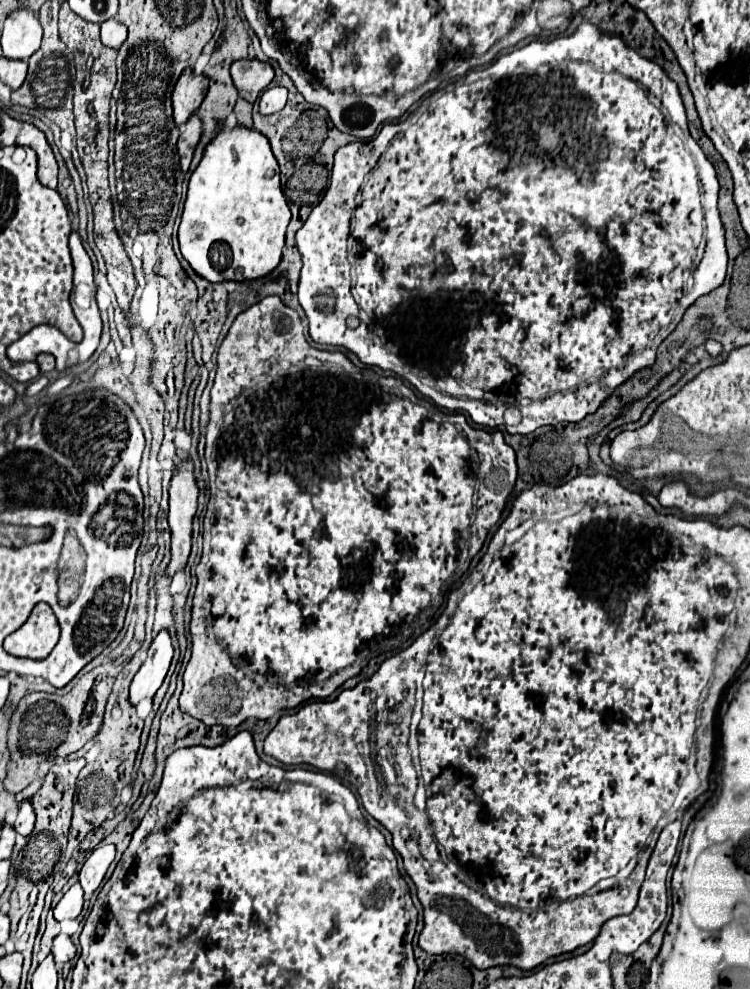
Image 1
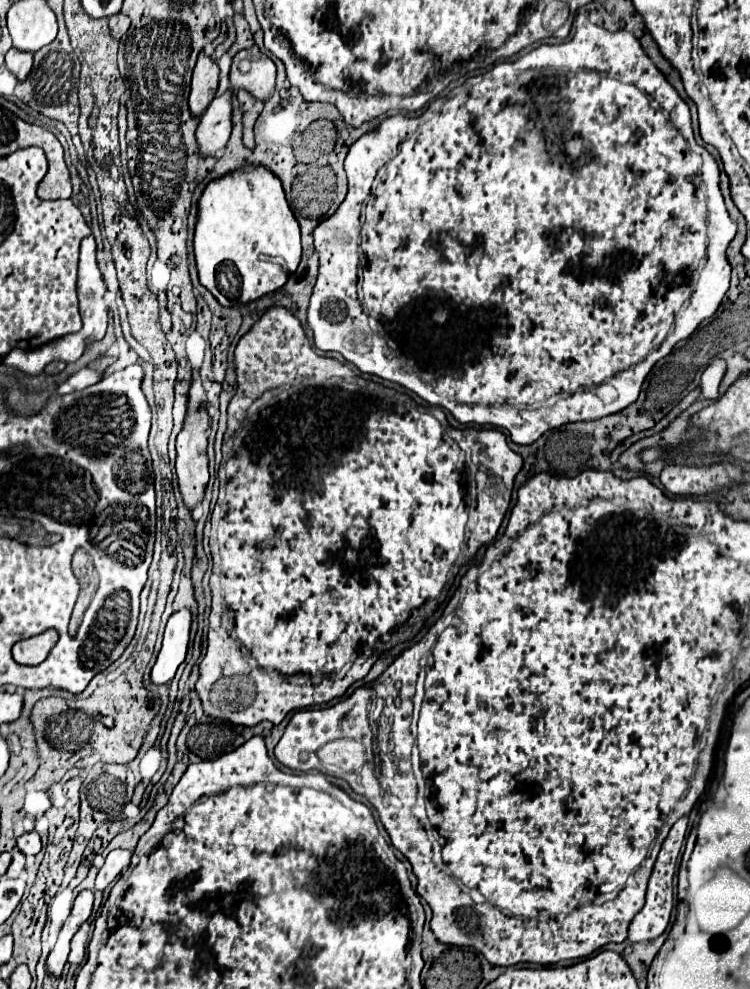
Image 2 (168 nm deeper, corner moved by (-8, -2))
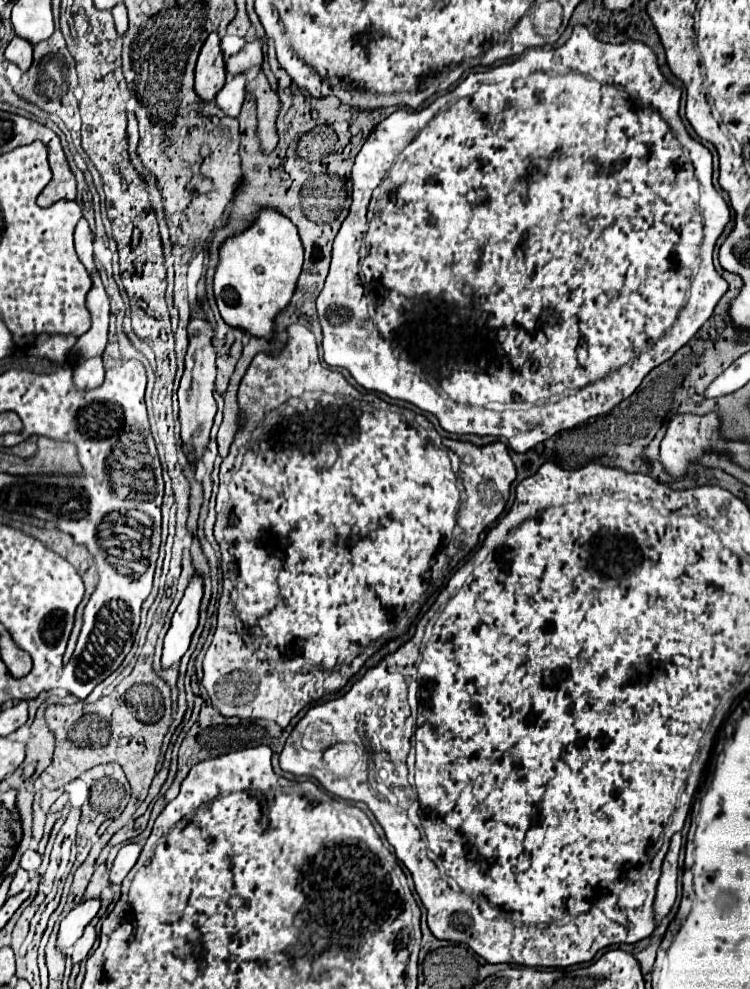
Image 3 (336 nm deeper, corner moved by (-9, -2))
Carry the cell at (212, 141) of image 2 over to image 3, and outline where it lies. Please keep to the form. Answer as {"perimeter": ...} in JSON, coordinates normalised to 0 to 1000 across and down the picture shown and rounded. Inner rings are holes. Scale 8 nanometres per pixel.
{"perimeter":[[[327,74],[305,78],[300,88],[289,94],[287,104],[308,118],[316,118],[327,102]]]}

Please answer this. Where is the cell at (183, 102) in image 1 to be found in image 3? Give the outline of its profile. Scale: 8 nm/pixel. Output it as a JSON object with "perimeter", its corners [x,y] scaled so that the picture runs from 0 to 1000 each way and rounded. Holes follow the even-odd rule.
{"perimeter":[[[281,33],[265,54],[260,70],[260,92],[271,102],[287,100],[287,96],[300,86],[300,62],[295,52],[295,39],[289,33]]]}

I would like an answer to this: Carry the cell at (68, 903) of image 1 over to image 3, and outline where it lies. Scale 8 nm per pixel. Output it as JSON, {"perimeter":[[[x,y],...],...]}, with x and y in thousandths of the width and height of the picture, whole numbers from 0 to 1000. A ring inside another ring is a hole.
{"perimeter":[[[116,909],[108,911],[100,919],[95,919],[95,923],[81,931],[81,939],[79,939],[79,949],[76,956],[92,964],[97,953],[111,945],[111,939],[124,931],[124,927],[129,925],[135,917],[135,909]]]}

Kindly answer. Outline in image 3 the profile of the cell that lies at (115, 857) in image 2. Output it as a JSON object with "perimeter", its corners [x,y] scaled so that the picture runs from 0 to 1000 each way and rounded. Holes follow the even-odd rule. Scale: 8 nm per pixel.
{"perimeter":[[[169,852],[161,856],[151,877],[148,877],[148,883],[145,883],[145,891],[148,893],[164,893],[164,889],[169,887],[169,883],[177,879],[177,875],[183,873],[185,869],[185,862],[188,862],[188,854],[185,852]]]}

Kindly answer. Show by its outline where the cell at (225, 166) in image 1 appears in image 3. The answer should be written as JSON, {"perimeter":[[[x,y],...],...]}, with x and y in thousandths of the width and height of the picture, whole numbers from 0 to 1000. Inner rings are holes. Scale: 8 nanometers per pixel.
{"perimeter":[[[348,211],[335,232],[324,234],[316,240],[303,242],[300,248],[292,252],[292,268],[289,268],[284,292],[287,292],[287,300],[289,300],[289,308],[297,325],[313,333],[329,335],[343,343],[361,345],[367,341],[367,333],[364,333],[367,321],[388,306],[388,300],[393,296],[396,282],[401,276],[401,268],[404,268],[404,248],[396,238],[396,230],[385,221],[377,221],[377,217],[372,217],[369,213]],[[303,292],[308,292],[316,298],[316,306],[308,306],[308,308],[300,306]]]}

